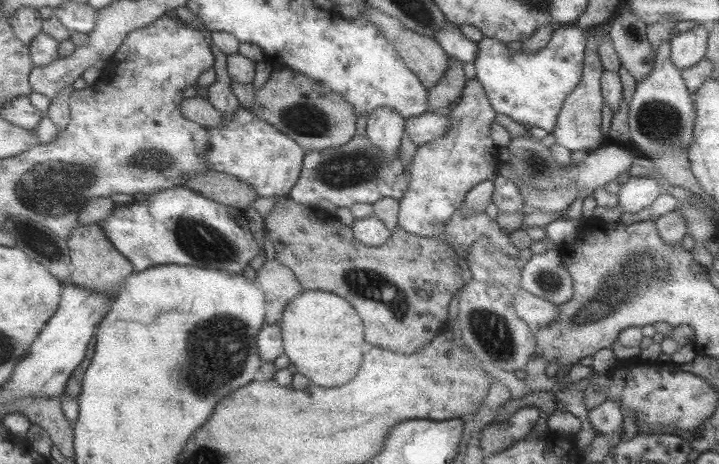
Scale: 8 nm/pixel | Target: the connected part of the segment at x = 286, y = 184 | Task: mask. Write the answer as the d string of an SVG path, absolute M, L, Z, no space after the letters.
M240 106L234 115L224 117L226 124L208 127L212 136L206 158L209 170L243 179L257 192L257 198L289 197L303 174L307 152L304 146L272 124L261 120L245 106Z

